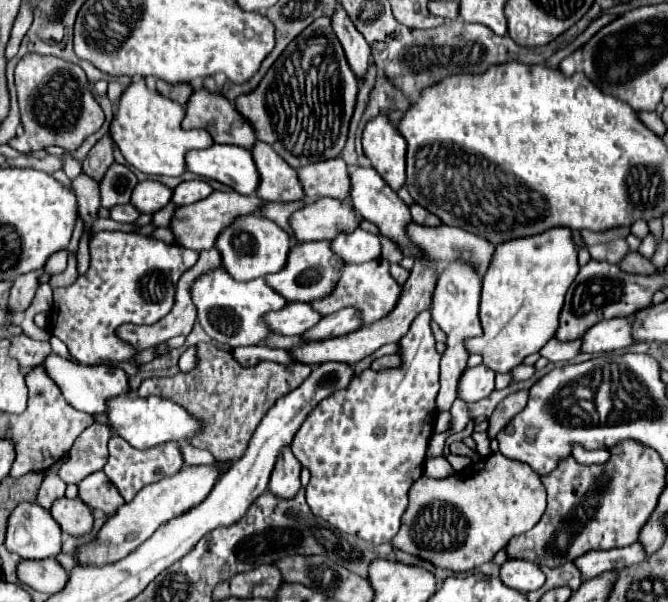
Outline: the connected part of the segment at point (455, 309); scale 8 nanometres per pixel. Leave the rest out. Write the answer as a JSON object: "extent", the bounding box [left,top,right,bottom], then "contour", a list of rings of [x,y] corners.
{"extent":[431,260,481,412],"contour":[[[455,260],[453,266],[445,268],[437,280],[437,288],[431,304],[431,318],[447,334],[447,350],[441,356],[441,390],[437,396],[437,412],[449,412],[453,400],[457,398],[457,380],[467,366],[469,354],[465,352],[463,340],[471,336],[481,336],[479,324],[479,296],[481,296],[481,274],[471,262]]]}

